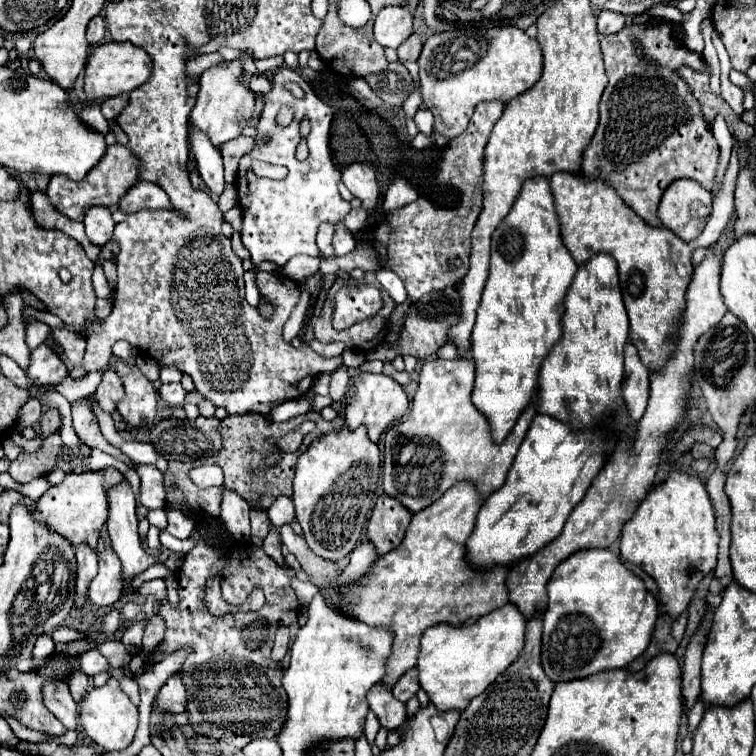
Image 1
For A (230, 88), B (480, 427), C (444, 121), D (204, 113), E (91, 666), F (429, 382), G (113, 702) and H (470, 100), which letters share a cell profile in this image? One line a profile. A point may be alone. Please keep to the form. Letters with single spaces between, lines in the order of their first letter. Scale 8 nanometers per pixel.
A D
B F
C H
E
G

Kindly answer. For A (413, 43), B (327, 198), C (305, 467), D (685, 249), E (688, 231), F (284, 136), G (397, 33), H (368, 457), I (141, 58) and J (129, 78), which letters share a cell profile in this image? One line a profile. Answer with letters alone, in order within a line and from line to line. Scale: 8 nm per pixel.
A
B F
C H
D
E
G
I J

